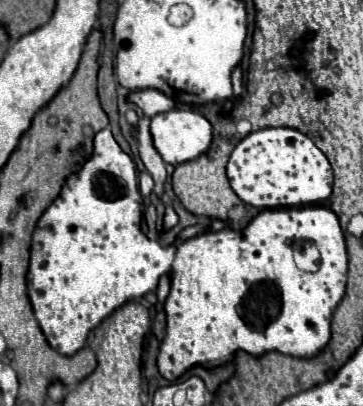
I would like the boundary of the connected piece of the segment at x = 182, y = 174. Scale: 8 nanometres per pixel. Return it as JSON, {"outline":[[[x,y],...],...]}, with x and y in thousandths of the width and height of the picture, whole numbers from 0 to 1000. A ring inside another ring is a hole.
{"outline":[[[609,340],[609,355],[570,369],[565,379],[554,379],[543,394],[526,394],[521,404],[493,404],[477,424],[477,468],[482,483],[499,483],[499,502],[537,532],[576,532],[576,537],[609,537],[620,542],[636,562],[664,567],[680,557],[680,547],[691,542],[680,532],[686,507],[658,493],[658,483],[636,468],[625,429],[620,429],[620,404],[631,394],[631,369],[636,360],[620,355],[620,345]]]}

